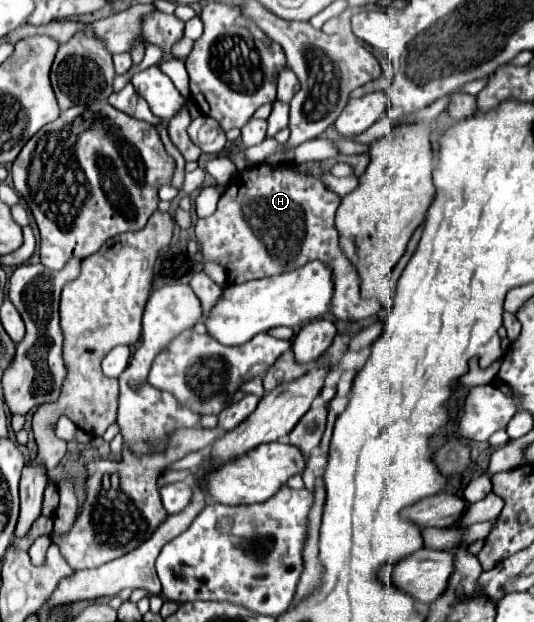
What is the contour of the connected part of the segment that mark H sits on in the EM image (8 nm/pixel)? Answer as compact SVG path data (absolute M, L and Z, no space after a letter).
M257 163L239 171L227 185L219 207L211 217L199 219L195 235L203 257L225 267L229 283L247 283L305 265L307 261L325 261L335 273L335 293L331 313L337 319L359 321L381 311L377 299L361 297L361 281L355 265L345 257L339 245L335 213L341 197L327 189L323 181L295 173L289 165Z

